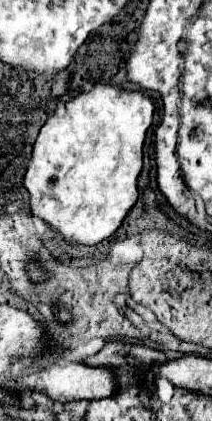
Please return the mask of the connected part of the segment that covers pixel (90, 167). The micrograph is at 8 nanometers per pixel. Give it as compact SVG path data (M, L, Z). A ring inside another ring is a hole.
M98 83L66 103L64 117L50 117L40 129L24 173L24 187L30 193L30 213L62 235L70 245L96 245L108 239L124 221L138 199L138 175L142 171L142 147L146 129L152 125L154 105L142 91L122 91Z

